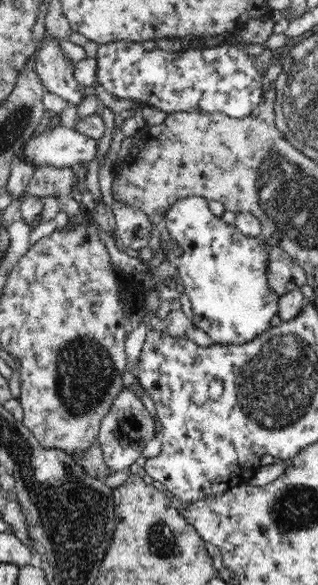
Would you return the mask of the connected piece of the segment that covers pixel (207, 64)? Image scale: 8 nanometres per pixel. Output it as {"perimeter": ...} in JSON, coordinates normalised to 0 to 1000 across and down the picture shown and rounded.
{"perimeter":[[[362,70],[308,79],[305,137],[355,166],[418,173],[418,176],[487,183],[535,197],[538,193],[632,193],[660,197],[701,193],[717,200],[755,203],[783,200],[818,185],[827,173],[824,128],[799,111],[799,101],[758,79],[695,74],[638,82],[594,80],[582,87],[519,84],[462,85],[447,74],[425,70]]]}

